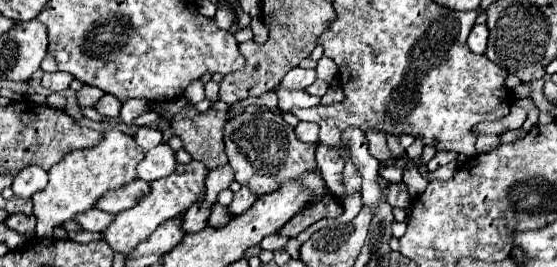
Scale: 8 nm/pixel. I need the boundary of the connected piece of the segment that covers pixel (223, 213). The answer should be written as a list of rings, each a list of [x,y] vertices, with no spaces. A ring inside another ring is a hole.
[[[215,203],[211,210],[211,217],[209,217],[209,227],[219,229],[219,227],[225,227],[229,221],[231,221],[231,216],[227,207]]]

